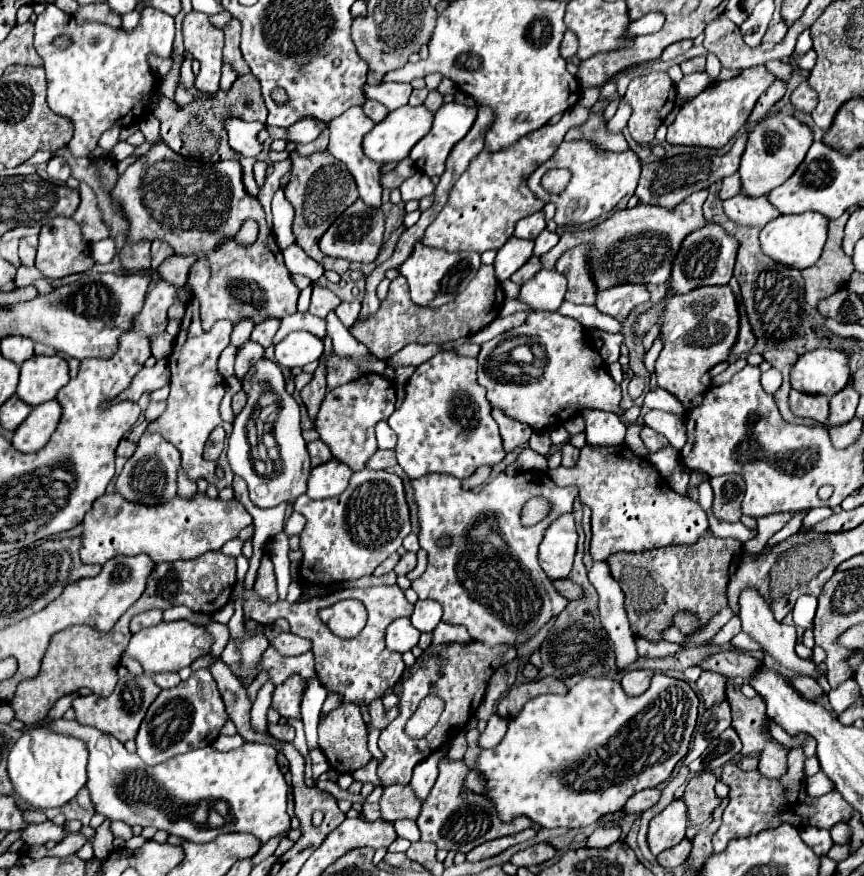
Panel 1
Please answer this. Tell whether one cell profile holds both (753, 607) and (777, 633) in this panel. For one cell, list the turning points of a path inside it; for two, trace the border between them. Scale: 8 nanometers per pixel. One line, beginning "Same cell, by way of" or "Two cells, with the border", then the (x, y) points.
Same cell, by way of (753, 620)

